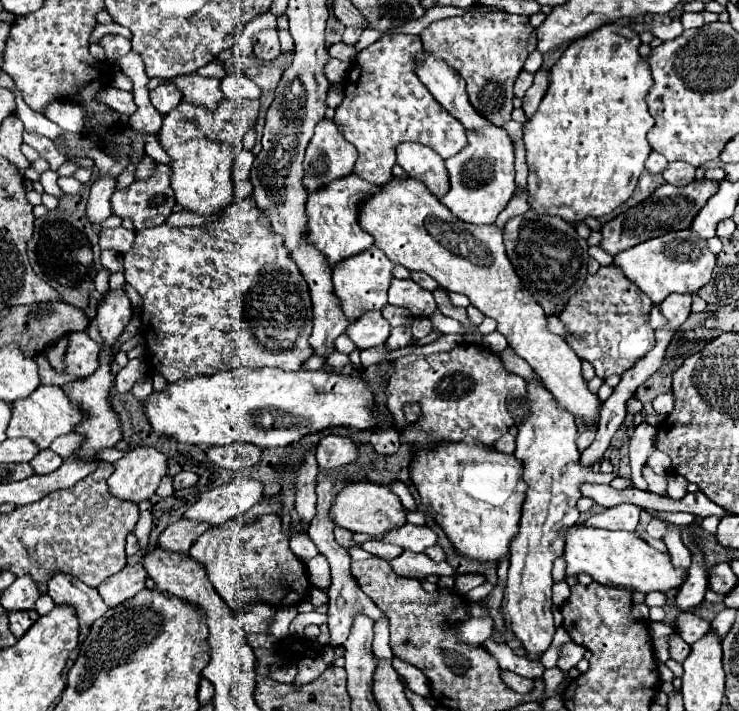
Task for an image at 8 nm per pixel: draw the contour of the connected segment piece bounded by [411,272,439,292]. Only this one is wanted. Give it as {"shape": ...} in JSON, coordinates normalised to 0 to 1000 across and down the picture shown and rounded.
{"shape":[[[556,383],[556,394],[564,397],[570,405],[575,405],[581,411],[589,411],[589,405],[594,405],[591,397],[581,385],[562,385],[562,383]]]}

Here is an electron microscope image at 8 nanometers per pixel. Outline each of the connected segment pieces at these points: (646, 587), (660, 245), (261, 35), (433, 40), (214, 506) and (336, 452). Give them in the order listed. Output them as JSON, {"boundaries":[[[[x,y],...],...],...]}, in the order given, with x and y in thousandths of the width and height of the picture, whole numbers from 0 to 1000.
{"boundaries":[[[[775,740],[762,745],[765,754],[765,776],[762,788],[767,790],[765,810],[781,810],[786,805],[797,807],[805,819],[819,824],[840,824],[862,833],[900,833],[916,827],[924,819],[927,805],[913,799],[905,788],[905,779],[881,771],[870,757],[859,748],[848,745],[816,745],[800,740]]],[[[919,323],[919,326],[903,326],[897,332],[881,335],[876,340],[867,340],[865,346],[838,354],[829,363],[829,371],[840,377],[846,391],[857,397],[870,414],[876,414],[884,428],[892,428],[908,411],[938,414],[951,399],[957,399],[965,385],[968,360],[959,354],[951,335],[940,332],[932,323]]],[[[353,42],[342,51],[342,73],[348,82],[356,84],[369,84],[378,79],[380,68],[378,68],[378,53],[375,53],[375,42]]],[[[637,11],[624,23],[583,31],[570,45],[570,56],[575,73],[602,84],[632,115],[635,141],[648,160],[670,177],[691,169],[694,115],[708,98],[713,79],[727,68],[724,39],[716,34],[716,25]]],[[[321,672],[307,684],[286,686],[250,720],[250,731],[269,731],[286,740],[315,731],[323,723],[337,720],[353,703],[356,681],[337,672]]],[[[442,610],[429,624],[426,639],[434,661],[456,661],[483,644],[483,627],[464,613]]]]}

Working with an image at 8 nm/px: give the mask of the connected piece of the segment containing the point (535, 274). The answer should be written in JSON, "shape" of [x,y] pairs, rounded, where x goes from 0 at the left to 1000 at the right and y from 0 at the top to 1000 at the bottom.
{"shape":[[[716,295],[713,301],[691,307],[681,321],[681,338],[686,360],[705,391],[705,399],[719,411],[719,416],[735,430],[740,444],[748,444],[756,430],[765,428],[794,391],[794,338],[783,335],[778,321],[756,304],[727,301]]]}

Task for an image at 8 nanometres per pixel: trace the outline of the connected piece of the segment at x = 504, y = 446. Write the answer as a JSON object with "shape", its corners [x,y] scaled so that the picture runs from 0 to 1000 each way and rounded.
{"shape":[[[681,610],[673,622],[670,622],[670,633],[675,633],[675,636],[683,636],[683,639],[694,639],[694,633],[697,633],[697,613],[694,610]]]}

